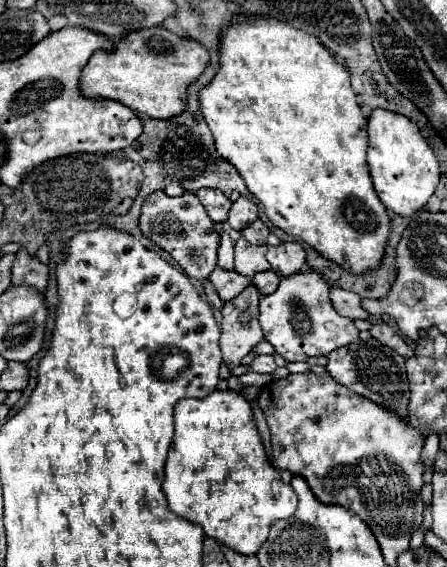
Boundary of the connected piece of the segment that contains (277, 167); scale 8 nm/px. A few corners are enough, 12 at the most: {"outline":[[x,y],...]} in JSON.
{"outline":[[235,16],[199,96],[273,226],[381,266],[347,68]]}

